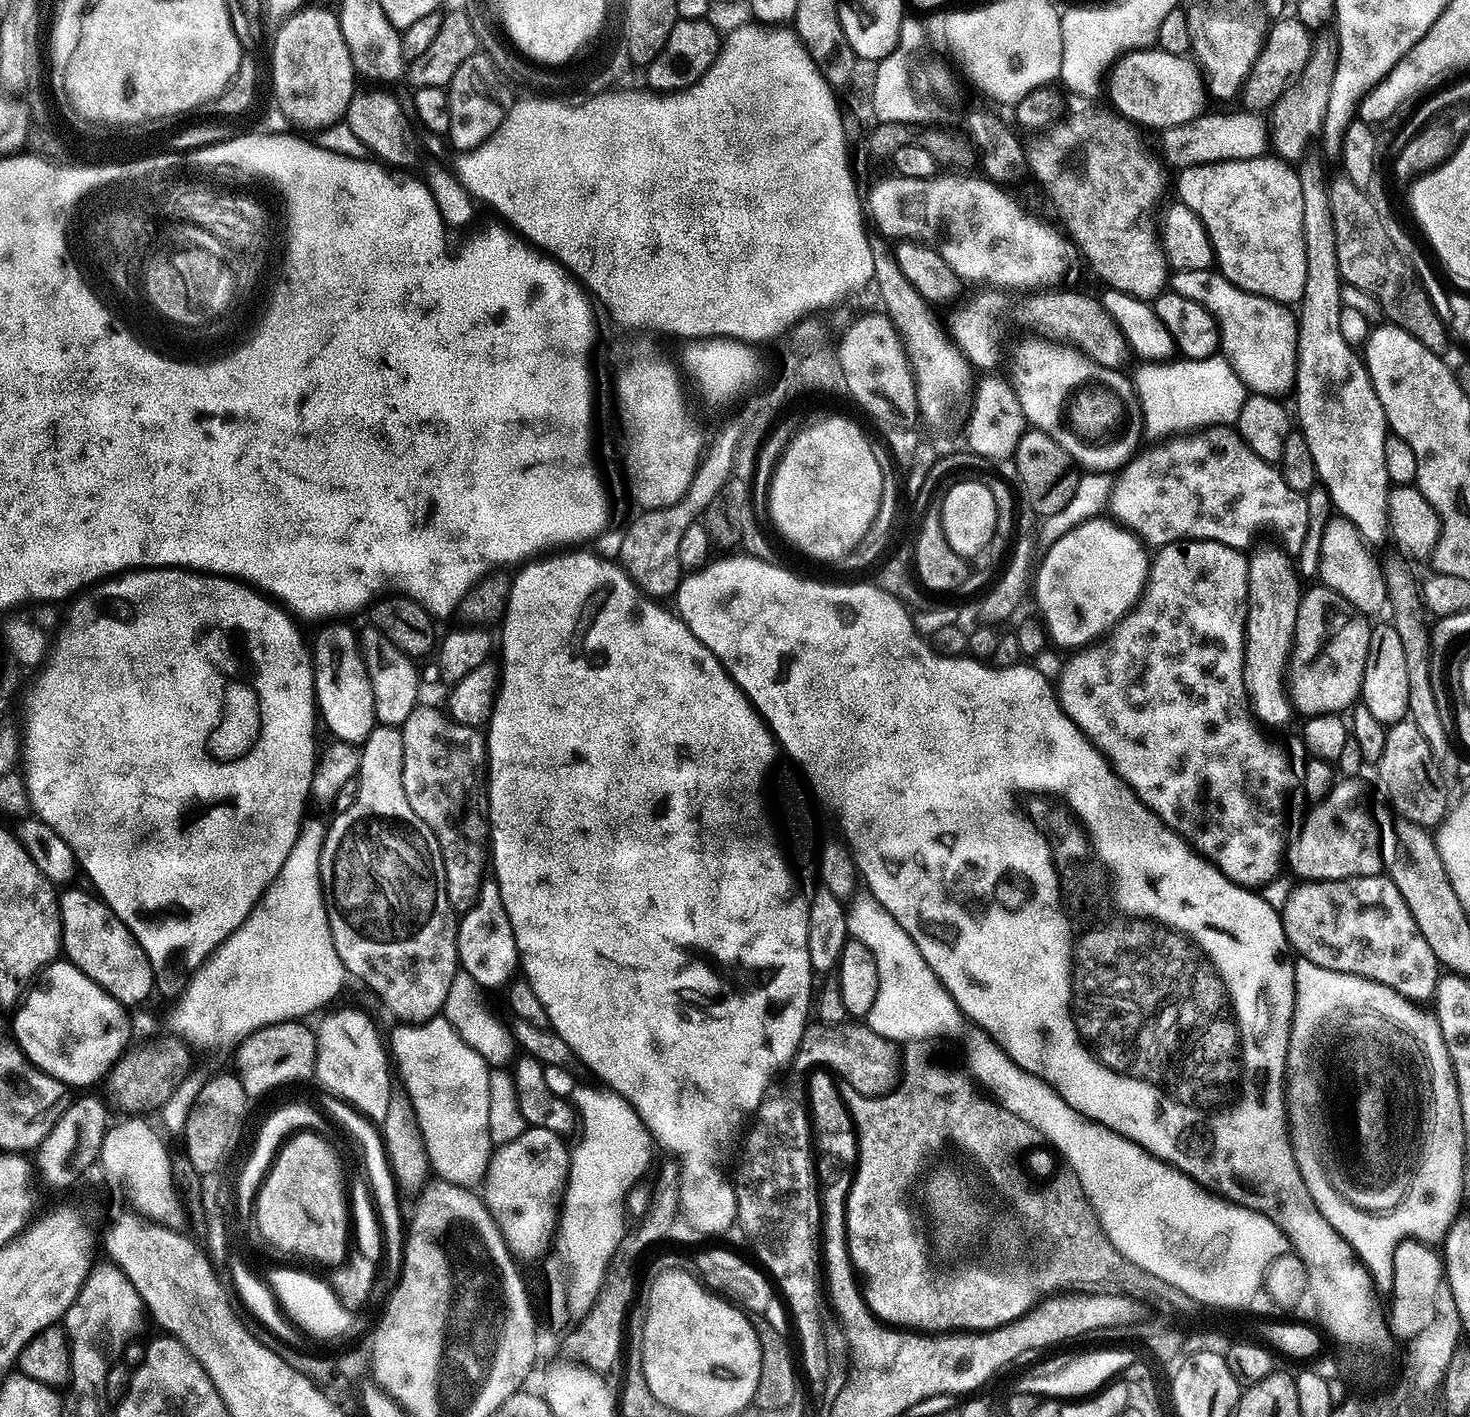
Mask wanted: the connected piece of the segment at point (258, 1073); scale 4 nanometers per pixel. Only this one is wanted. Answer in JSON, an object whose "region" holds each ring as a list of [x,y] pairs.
{"region":[[[284,1020],[280,1024],[271,1024],[270,1026],[266,1026],[265,1028],[259,1028],[257,1032],[252,1032],[249,1036],[244,1037],[239,1041],[238,1047],[235,1049],[236,1052],[236,1068],[234,1067],[235,1075],[240,1077],[240,1081],[242,1082],[242,1086],[246,1090],[246,1094],[250,1098],[256,1098],[256,1096],[260,1096],[263,1092],[272,1092],[275,1088],[280,1088],[283,1084],[296,1084],[299,1080],[312,1080],[315,1070],[316,1070],[316,1034],[315,1031],[310,1027],[307,1028],[307,1023],[301,1022],[300,1020]]]}

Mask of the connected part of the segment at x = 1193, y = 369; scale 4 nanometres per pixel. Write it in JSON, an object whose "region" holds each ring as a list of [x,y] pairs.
{"region":[[[1219,355],[1208,360],[1176,358],[1171,362],[1144,362],[1139,366],[1134,395],[1142,417],[1143,431],[1149,432],[1156,439],[1154,441],[1217,426],[1235,425],[1240,413],[1236,408],[1236,383],[1240,379],[1231,364]]]}

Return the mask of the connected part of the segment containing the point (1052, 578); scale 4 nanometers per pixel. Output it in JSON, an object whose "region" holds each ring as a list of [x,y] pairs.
{"region":[[[1097,518],[1094,520],[1088,520],[1084,524],[1079,524],[1078,527],[1076,527],[1074,530],[1070,530],[1066,534],[1062,534],[1062,538],[1058,538],[1058,542],[1054,542],[1053,544],[1047,545],[1046,551],[1048,551],[1048,553],[1045,554],[1044,561],[1042,561],[1041,564],[1039,561],[1038,567],[1035,569],[1034,596],[1035,596],[1035,592],[1036,592],[1036,608],[1038,611],[1040,611],[1040,619],[1038,619],[1038,620],[1039,620],[1039,623],[1042,625],[1044,632],[1046,633],[1047,639],[1049,641],[1051,641],[1051,643],[1053,640],[1053,642],[1056,643],[1057,646],[1060,648],[1072,648],[1071,650],[1080,650],[1080,649],[1083,649],[1085,646],[1091,645],[1093,642],[1096,642],[1096,641],[1091,642],[1091,640],[1096,640],[1099,638],[1099,636],[1106,635],[1105,637],[1107,637],[1109,635],[1109,633],[1111,633],[1113,631],[1113,629],[1115,629],[1117,627],[1117,625],[1119,625],[1120,621],[1123,620],[1124,617],[1127,616],[1130,612],[1132,612],[1132,610],[1134,608],[1136,608],[1136,606],[1140,603],[1140,601],[1147,589],[1148,569],[1150,567],[1150,556],[1149,556],[1149,553],[1147,553],[1147,554],[1144,553],[1144,550],[1146,550],[1145,545],[1142,543],[1139,536],[1137,536],[1134,532],[1129,531],[1127,528],[1121,526],[1119,523],[1117,523],[1117,521],[1115,519],[1112,519],[1112,518],[1107,518],[1108,520],[1104,520],[1104,519],[1105,518]]]}

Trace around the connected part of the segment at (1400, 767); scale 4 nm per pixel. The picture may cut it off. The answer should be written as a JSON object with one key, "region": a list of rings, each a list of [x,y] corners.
{"region":[[[1402,719],[1387,729],[1382,756],[1374,771],[1380,775],[1380,784],[1384,787],[1396,816],[1429,830],[1439,829],[1449,813],[1446,808],[1446,793],[1438,778],[1429,743],[1412,719]]]}

